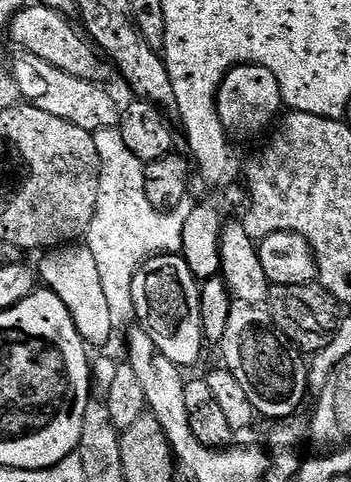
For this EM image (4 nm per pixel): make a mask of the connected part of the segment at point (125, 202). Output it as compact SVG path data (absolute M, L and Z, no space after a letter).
M118 129L99 130L95 143L99 149L99 191L97 208L85 235L85 244L97 259L101 275L101 289L109 304L109 313L117 328L130 327L135 322L135 308L131 304L131 281L144 262L157 254L178 254L182 248L185 220L192 207L180 204L174 208L156 208L143 188L142 177L123 178L124 151Z

